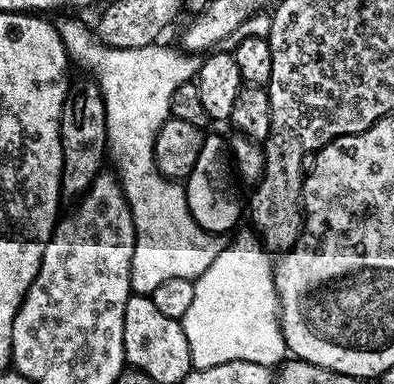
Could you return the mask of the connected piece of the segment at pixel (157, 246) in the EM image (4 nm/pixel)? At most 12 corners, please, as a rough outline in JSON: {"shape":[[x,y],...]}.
{"shape":[[78,18],[134,221],[131,291],[199,278],[224,238],[156,168],[173,93],[203,53],[112,48]]}

